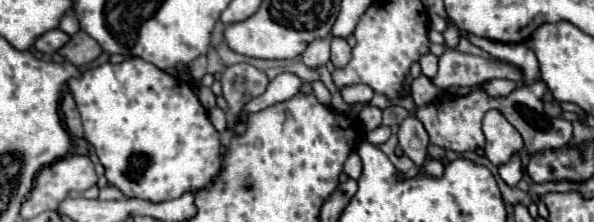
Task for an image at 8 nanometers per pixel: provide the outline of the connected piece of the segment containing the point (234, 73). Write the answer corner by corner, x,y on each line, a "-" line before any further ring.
248,63
226,67
220,81
224,99
228,101
228,119
232,119
250,97
262,95
270,83
266,73
258,71

